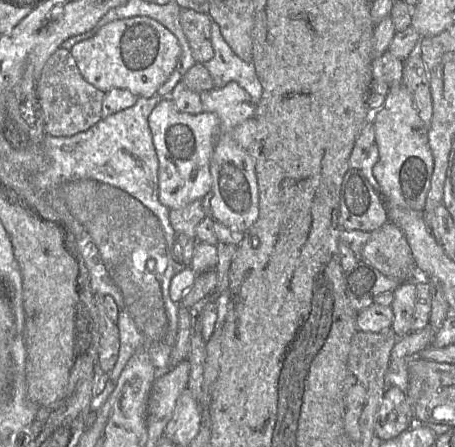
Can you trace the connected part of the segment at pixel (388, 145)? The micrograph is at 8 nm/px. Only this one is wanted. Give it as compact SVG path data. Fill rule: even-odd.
M402 82L389 87L383 106L372 113L370 120L374 125L375 145L379 151L373 175L379 184L381 196L389 205L423 212L434 159L428 142L428 128Z

